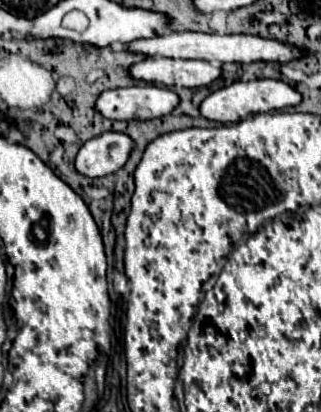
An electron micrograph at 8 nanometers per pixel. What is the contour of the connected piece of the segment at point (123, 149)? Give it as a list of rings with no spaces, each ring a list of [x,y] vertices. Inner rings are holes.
[[[107,131],[99,137],[89,139],[77,153],[75,167],[85,177],[105,177],[115,171],[119,171],[131,151],[135,147],[135,141],[127,133]]]

